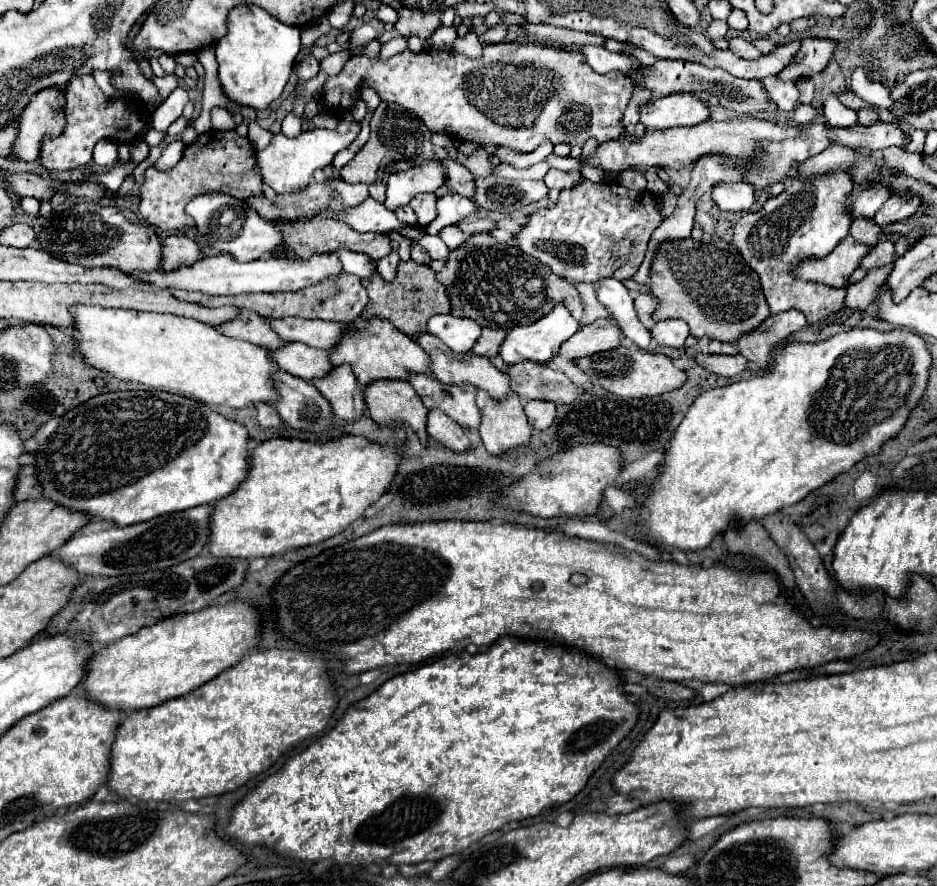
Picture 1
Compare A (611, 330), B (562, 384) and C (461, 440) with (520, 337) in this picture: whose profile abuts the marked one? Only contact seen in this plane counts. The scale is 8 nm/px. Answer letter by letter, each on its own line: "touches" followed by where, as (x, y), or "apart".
A: touches (568, 338)
B: touches (527, 360)
C: apart

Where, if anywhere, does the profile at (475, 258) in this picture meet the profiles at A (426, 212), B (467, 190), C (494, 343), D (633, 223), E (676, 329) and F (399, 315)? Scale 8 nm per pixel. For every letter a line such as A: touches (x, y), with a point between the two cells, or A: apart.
A: apart
B: apart
C: touches (496, 328)
D: touches (545, 264)
E: apart
F: touches (439, 281)

